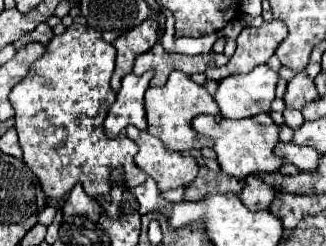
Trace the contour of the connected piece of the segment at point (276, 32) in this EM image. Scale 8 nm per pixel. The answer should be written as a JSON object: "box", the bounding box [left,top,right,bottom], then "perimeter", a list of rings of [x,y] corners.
{"box":[204,19,288,81],"perimeter":[[[274,19],[274,21],[264,21],[262,27],[254,29],[254,27],[244,27],[238,35],[238,47],[234,51],[234,55],[230,57],[230,61],[224,65],[224,67],[218,67],[218,69],[208,69],[204,75],[208,79],[214,79],[214,81],[222,81],[230,75],[238,75],[238,73],[248,73],[252,71],[256,65],[260,63],[266,63],[278,43],[288,35],[288,29],[286,25],[280,21],[280,19]]]}

